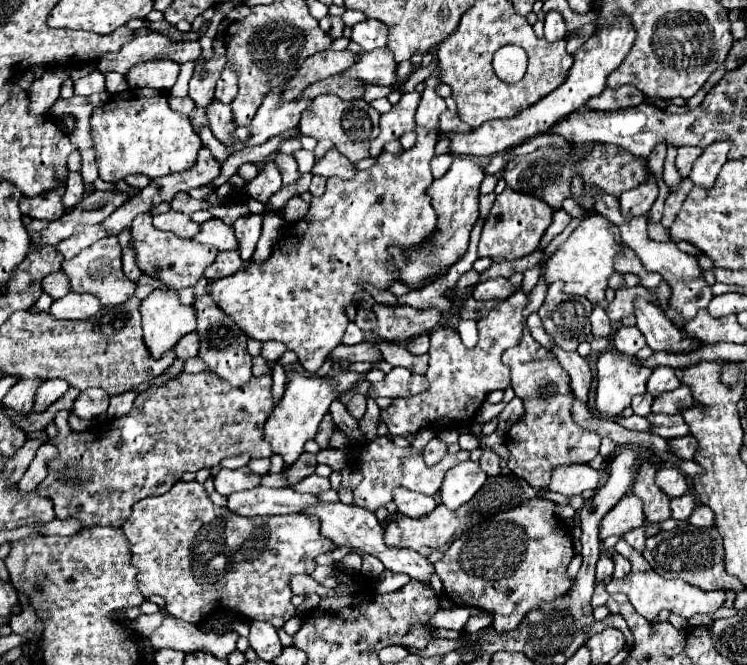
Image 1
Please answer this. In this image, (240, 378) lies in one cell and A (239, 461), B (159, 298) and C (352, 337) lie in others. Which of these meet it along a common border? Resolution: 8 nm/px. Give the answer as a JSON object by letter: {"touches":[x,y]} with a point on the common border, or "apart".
{"A":"apart","B":{"touches":[195,318]},"C":"apart"}

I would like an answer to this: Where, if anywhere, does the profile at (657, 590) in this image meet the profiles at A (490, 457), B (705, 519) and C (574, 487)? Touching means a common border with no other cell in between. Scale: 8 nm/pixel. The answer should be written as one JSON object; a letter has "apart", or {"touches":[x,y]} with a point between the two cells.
{"A":"apart","B":"apart","C":"apart"}

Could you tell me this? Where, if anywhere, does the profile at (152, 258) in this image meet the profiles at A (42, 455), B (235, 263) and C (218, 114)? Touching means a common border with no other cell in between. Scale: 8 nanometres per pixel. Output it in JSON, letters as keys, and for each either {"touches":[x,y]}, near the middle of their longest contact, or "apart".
{"A":"apart","B":{"touches":[210,264]},"C":"apart"}

